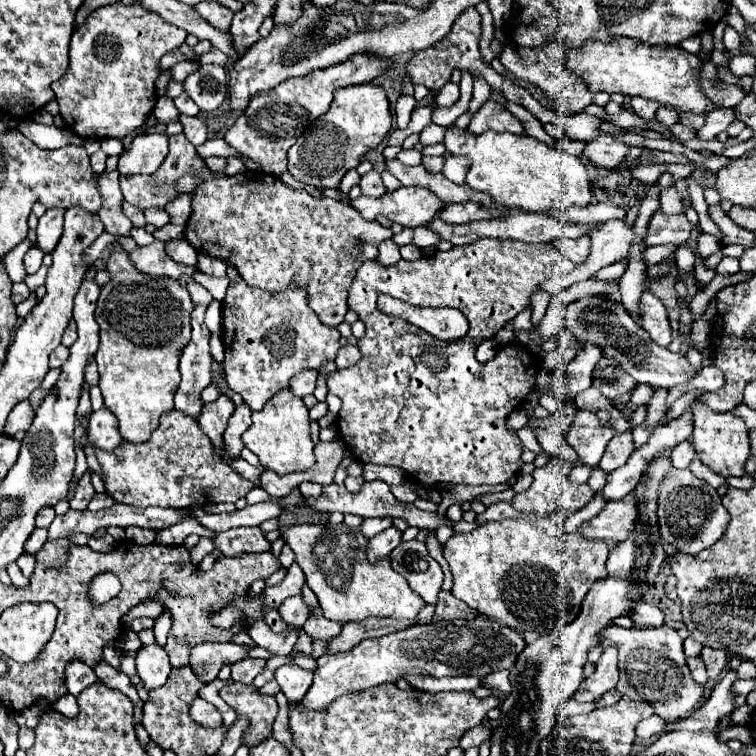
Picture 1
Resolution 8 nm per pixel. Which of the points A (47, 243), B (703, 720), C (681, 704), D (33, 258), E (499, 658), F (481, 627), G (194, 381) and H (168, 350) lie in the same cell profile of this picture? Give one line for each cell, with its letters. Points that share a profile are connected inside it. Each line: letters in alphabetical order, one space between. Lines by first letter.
A
B
C
D
E F
G
H

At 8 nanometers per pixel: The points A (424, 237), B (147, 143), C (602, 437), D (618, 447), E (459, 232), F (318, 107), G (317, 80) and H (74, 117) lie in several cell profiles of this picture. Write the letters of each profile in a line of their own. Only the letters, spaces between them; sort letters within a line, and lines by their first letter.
A
B
C
D
E
F G
H

